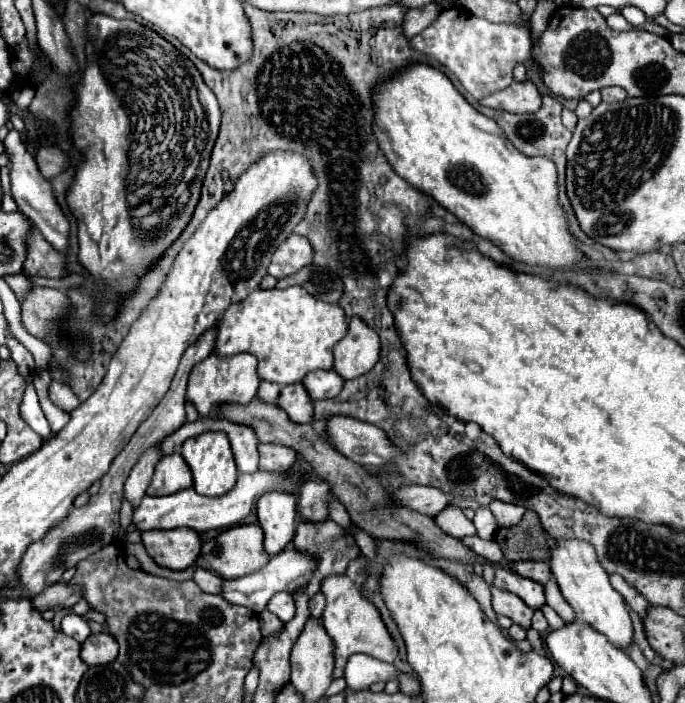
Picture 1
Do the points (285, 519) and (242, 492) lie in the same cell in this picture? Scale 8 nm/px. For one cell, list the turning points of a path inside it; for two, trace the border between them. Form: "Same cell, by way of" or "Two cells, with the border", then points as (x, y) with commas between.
Two cells, with the border (255, 509), (257, 501), (267, 493), (279, 492), (297, 495)

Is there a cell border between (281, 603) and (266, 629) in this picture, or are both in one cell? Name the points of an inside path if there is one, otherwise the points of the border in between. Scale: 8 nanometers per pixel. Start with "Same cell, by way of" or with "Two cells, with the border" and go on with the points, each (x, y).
Two cells, with the border (266, 607), (271, 613), (273, 613), (273, 615), (276, 615), (276, 618), (278, 618), (278, 620), (281, 620), (284, 624)

